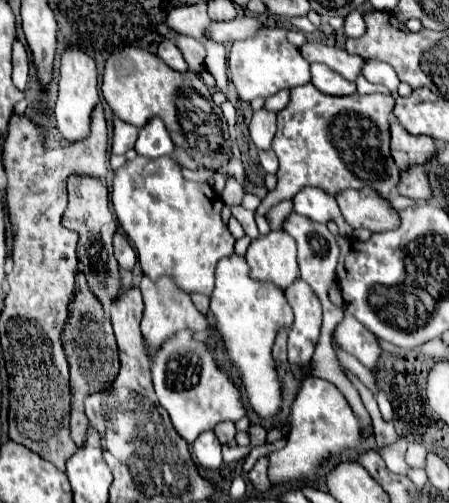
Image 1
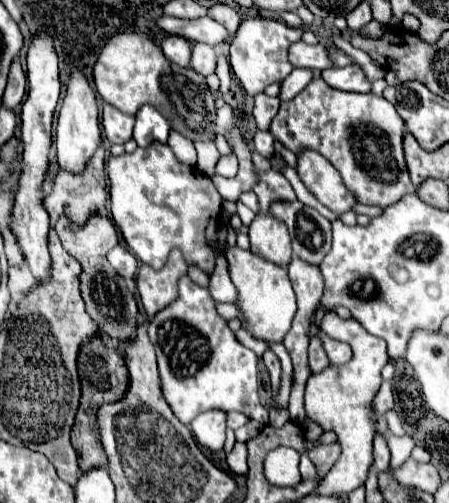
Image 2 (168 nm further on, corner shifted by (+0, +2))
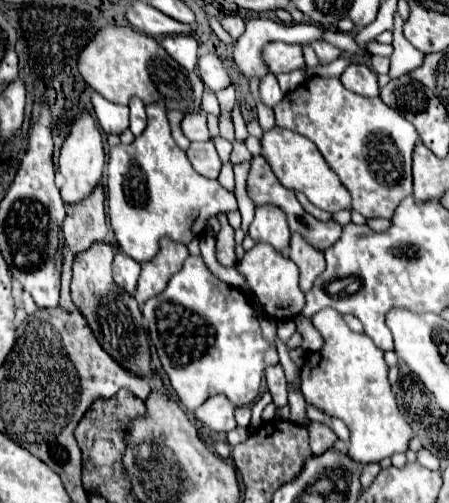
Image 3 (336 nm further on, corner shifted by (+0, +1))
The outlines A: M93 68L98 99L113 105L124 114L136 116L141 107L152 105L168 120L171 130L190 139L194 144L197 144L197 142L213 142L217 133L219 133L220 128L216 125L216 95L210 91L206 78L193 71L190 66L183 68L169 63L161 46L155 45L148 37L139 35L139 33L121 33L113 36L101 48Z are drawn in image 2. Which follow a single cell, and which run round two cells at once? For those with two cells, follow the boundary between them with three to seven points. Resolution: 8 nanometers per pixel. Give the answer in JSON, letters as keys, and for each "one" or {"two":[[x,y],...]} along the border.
{"A":"one"}

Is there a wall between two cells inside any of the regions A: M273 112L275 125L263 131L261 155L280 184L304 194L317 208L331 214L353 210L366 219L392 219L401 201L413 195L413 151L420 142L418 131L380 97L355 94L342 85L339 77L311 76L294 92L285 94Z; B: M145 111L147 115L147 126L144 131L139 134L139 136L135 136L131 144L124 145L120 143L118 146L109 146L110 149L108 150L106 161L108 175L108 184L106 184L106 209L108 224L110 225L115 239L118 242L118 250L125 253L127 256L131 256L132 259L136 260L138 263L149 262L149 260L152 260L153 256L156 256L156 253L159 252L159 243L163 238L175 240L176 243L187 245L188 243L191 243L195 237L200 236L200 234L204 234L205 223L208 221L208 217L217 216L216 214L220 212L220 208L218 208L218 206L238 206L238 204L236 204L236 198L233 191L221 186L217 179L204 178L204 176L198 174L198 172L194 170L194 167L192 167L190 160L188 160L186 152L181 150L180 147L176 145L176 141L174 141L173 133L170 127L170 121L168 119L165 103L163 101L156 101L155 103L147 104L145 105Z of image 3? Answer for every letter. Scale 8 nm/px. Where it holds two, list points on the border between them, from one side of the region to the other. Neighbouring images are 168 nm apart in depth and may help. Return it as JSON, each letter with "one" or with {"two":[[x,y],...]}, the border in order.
{"A":{"two":[[275,125],[292,129],[304,135],[317,147],[327,165],[350,195],[352,209]]},"B":"one"}

